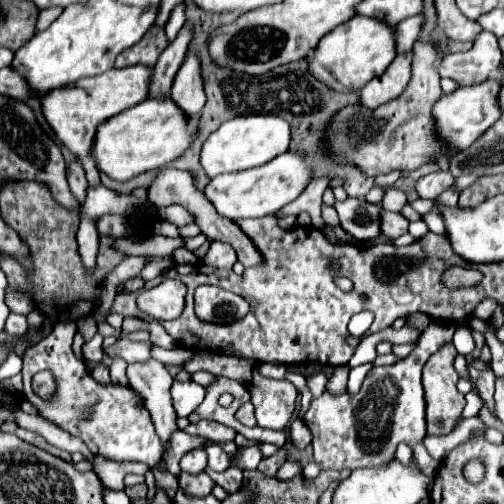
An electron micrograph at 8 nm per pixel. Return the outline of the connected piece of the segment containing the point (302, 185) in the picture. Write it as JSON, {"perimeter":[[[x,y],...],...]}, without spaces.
{"perimeter":[[[283,152],[281,156],[259,168],[215,176],[203,188],[203,194],[215,206],[219,216],[225,216],[229,220],[243,220],[275,214],[285,204],[293,202],[307,188],[307,184],[309,184],[309,168],[301,160],[301,156],[295,152]]]}

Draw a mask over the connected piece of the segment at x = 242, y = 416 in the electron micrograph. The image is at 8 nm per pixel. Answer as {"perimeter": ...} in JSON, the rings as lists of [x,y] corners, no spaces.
{"perimeter":[[[245,402],[239,410],[237,410],[237,420],[245,426],[255,426],[255,418],[253,418],[253,404]]]}

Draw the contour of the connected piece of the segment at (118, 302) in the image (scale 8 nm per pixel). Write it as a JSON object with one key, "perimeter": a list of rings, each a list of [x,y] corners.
{"perimeter":[[[133,292],[133,294],[119,294],[119,296],[115,298],[111,310],[119,312],[119,314],[123,314],[123,316],[129,316],[131,312],[141,312],[141,310],[137,308],[137,304],[135,304],[135,298],[137,298],[135,292]]]}

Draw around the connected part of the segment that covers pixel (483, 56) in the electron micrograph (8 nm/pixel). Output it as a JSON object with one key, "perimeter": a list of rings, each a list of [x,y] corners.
{"perimeter":[[[481,32],[475,38],[475,44],[469,52],[459,52],[459,54],[447,54],[441,64],[439,64],[439,74],[455,80],[459,86],[465,84],[479,84],[487,78],[497,79],[500,77],[499,66],[501,64],[501,50],[498,39],[491,32]]]}

